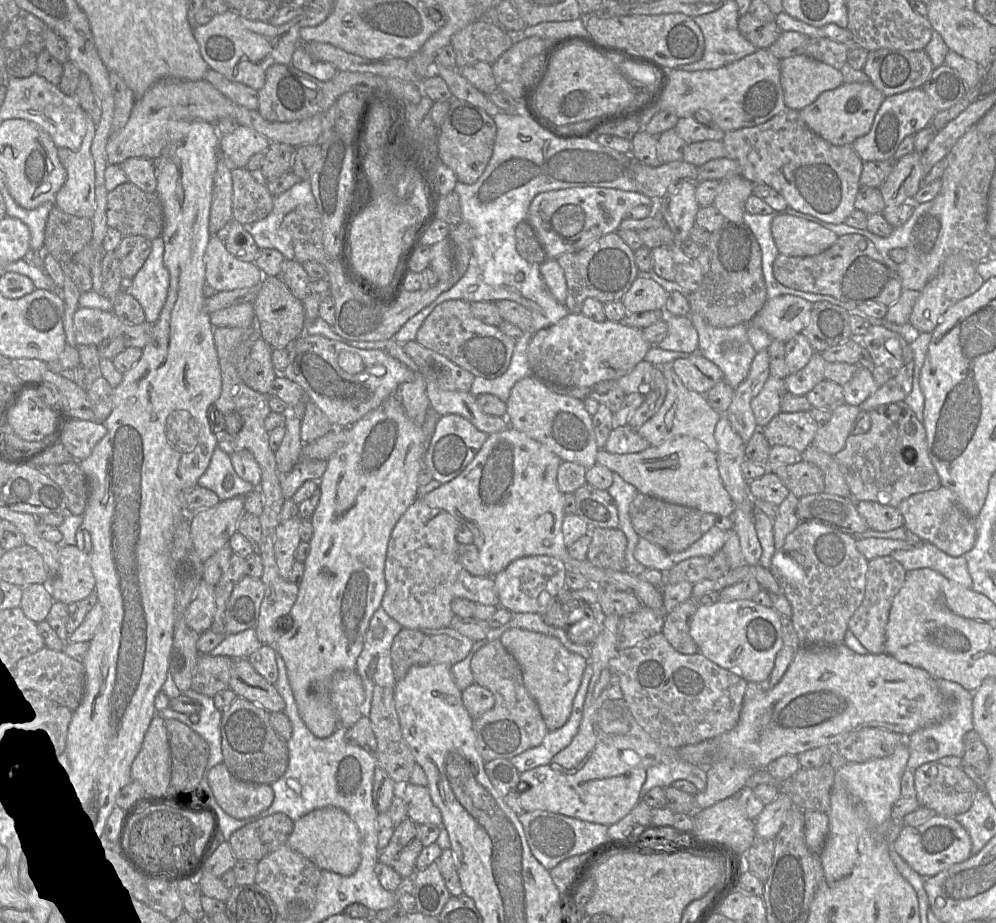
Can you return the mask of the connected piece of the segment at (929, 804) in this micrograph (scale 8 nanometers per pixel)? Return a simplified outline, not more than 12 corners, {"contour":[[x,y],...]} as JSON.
{"contour":[[928,762],[914,771],[920,806],[967,812],[980,789],[962,767]]}

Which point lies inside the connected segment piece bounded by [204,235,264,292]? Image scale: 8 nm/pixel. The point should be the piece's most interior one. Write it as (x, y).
(223, 272)

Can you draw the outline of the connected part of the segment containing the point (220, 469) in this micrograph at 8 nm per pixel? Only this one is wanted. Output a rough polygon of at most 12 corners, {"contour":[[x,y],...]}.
{"contour":[[214,449],[197,484],[220,501],[255,489],[236,474],[230,455]]}

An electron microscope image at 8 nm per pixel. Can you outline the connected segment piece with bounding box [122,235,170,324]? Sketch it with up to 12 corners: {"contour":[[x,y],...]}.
{"contour":[[162,236],[132,280],[122,278],[154,324],[165,304],[170,275]]}

